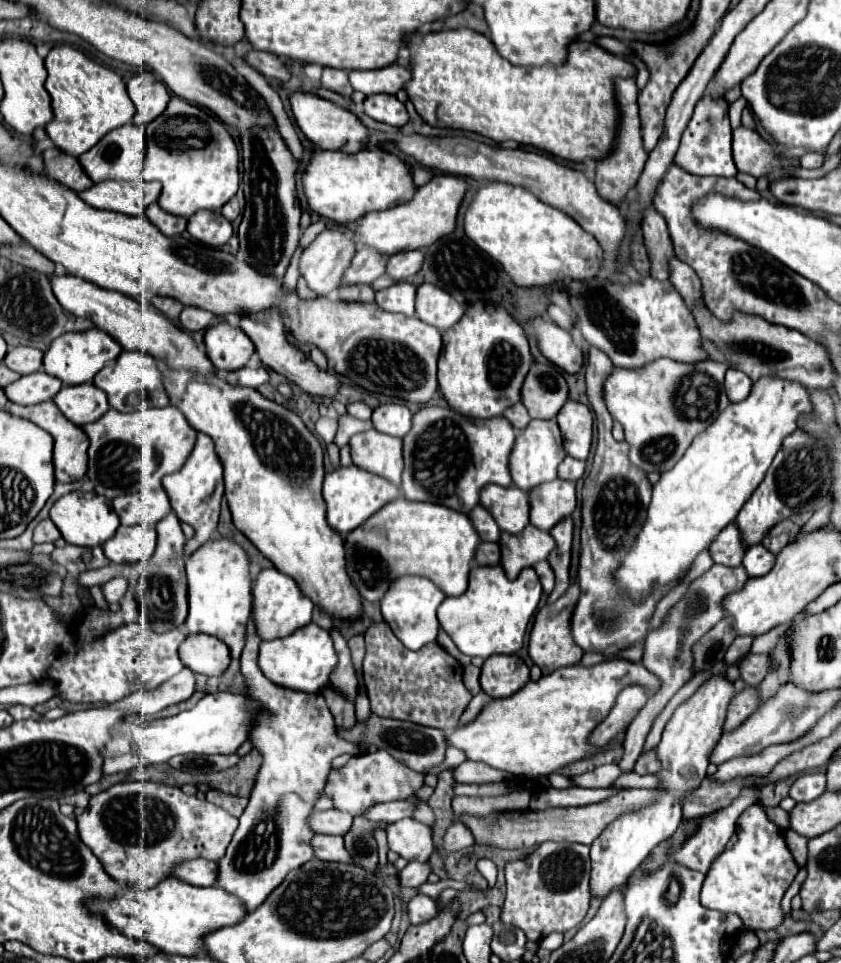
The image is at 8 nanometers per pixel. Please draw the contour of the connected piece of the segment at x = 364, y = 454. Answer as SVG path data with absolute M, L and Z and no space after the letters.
M375 429L357 433L351 437L351 459L357 467L371 471L375 475L383 475L391 483L401 483L403 473L403 455L401 455L401 439L389 437Z

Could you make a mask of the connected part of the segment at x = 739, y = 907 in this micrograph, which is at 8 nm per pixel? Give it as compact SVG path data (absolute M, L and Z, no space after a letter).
M751 805L741 813L737 821L737 835L739 841L733 845L733 849L723 851L709 869L701 889L701 905L721 913L739 915L753 931L775 929L785 917L781 911L781 899L793 883L799 865L785 845L783 831L769 821L759 805Z

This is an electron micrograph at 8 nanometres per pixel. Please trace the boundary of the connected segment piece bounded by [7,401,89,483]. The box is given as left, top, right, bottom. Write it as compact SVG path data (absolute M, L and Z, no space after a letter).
M53 401L29 405L29 407L11 403L11 405L7 407L7 411L13 413L13 415L17 415L17 417L23 417L23 419L33 421L35 425L39 425L41 429L45 429L45 431L53 437L53 441L55 441L55 449L53 449L53 467L55 467L55 479L57 479L57 481L71 483L71 481L79 481L79 479L85 477L89 439L87 439L87 435L83 433L81 427L77 427L75 423L71 423L69 419L65 419L65 415L61 415L61 411L57 409L57 405L55 405Z

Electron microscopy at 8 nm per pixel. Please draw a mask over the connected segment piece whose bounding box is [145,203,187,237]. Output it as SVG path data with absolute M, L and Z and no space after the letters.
M151 203L145 211L145 215L149 217L149 221L163 233L163 235L181 235L187 227L187 219L185 217L177 217L177 215L171 215L167 211L163 211L157 203Z

